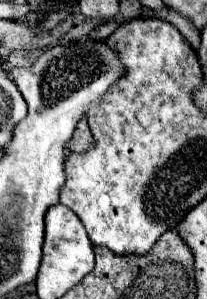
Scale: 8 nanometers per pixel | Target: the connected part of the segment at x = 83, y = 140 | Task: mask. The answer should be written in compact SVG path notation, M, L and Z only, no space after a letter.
M80 119L80 125L76 125L76 135L72 135L72 139L68 141L68 149L70 151L86 151L88 147L92 147L92 143L94 143L94 139L92 139L86 119Z

